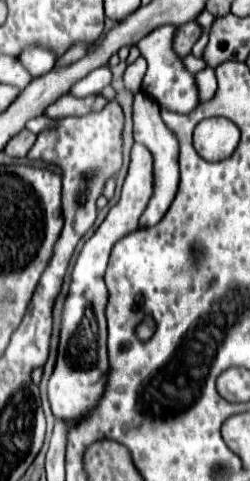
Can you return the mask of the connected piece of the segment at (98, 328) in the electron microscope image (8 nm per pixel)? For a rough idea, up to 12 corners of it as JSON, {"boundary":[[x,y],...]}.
{"boundary":[[134,144],[122,196],[84,244],[48,382],[56,418],[94,410],[110,372],[104,272],[138,228],[154,158]]}

